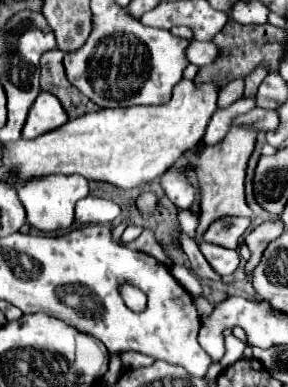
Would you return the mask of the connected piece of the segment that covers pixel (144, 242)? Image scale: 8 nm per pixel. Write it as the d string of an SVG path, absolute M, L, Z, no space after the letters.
M143 232L138 239L129 243L128 247L139 252L147 253L167 266L171 263L157 242L153 232Z

